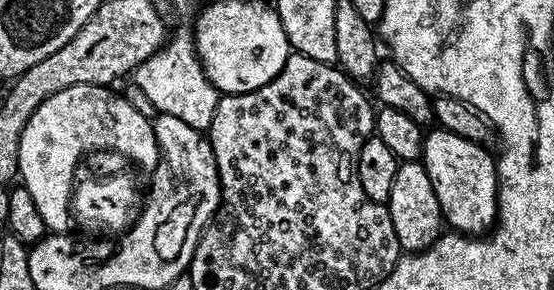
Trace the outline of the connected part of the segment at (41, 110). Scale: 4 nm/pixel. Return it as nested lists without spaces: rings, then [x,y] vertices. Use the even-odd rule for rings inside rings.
[[[73,85],[72,88],[61,89],[34,110],[25,125],[20,138],[20,156],[18,157],[19,179],[24,188],[30,192],[34,204],[47,229],[51,233],[65,233],[72,219],[73,183],[76,178],[80,159],[85,156],[112,151],[121,154],[129,161],[140,163],[146,174],[153,173],[158,166],[161,154],[156,144],[153,121],[141,115],[132,104],[128,103],[125,95],[116,95],[113,89],[96,85]]]

